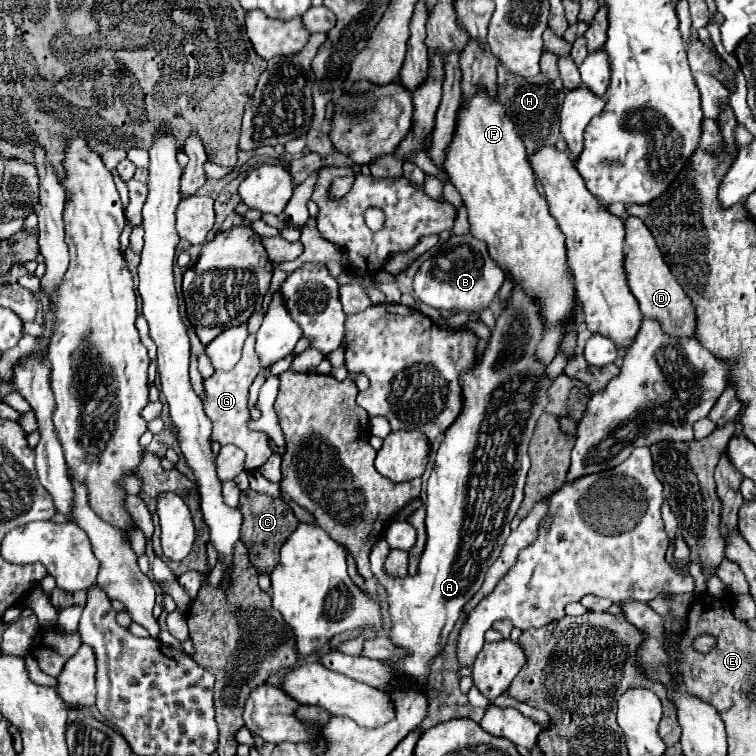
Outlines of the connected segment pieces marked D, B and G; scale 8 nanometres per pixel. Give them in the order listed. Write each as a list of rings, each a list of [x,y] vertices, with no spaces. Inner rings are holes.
[[[628,217],[626,225],[626,261],[624,269],[628,275],[628,285],[636,301],[640,303],[640,311],[646,319],[654,319],[660,323],[662,331],[672,337],[694,337],[696,335],[696,309],[692,299],[686,295],[676,275],[666,265],[662,251],[658,249],[652,233],[638,217]]]
[[[452,235],[442,247],[432,249],[428,259],[418,267],[414,275],[414,293],[422,303],[436,309],[450,311],[452,307],[460,307],[466,313],[476,313],[492,303],[502,283],[504,271],[492,261],[484,241],[472,235]]]
[[[250,335],[244,343],[244,351],[242,351],[242,359],[238,361],[238,365],[232,371],[214,371],[212,377],[204,379],[204,411],[212,421],[212,435],[210,441],[216,441],[220,445],[236,445],[246,453],[244,459],[244,469],[246,471],[254,471],[260,469],[266,459],[270,457],[268,451],[268,435],[260,433],[260,431],[252,431],[248,429],[248,421],[250,421],[250,411],[248,411],[248,387],[252,385],[254,377],[260,371],[260,357],[254,349],[254,335]]]

